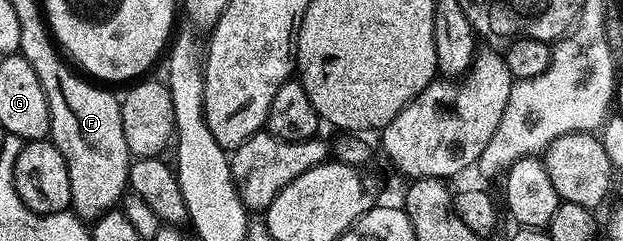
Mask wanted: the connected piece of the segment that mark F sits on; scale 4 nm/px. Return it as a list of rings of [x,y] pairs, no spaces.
[[[48,28],[44,33],[33,33],[33,31],[21,33],[20,40],[20,56],[24,57],[37,72],[37,79],[40,80],[42,89],[46,93],[47,102],[50,105],[51,132],[49,137],[61,151],[61,155],[65,159],[66,169],[69,171],[72,210],[76,216],[84,221],[98,220],[120,202],[129,185],[128,171],[131,156],[128,151],[128,144],[125,142],[125,133],[122,130],[120,100],[117,95],[115,97],[111,92],[105,90],[108,88],[98,84],[95,84],[96,86],[91,85],[78,72],[73,73],[71,71],[72,66],[65,59],[65,62],[61,59],[60,50],[54,43]]]

